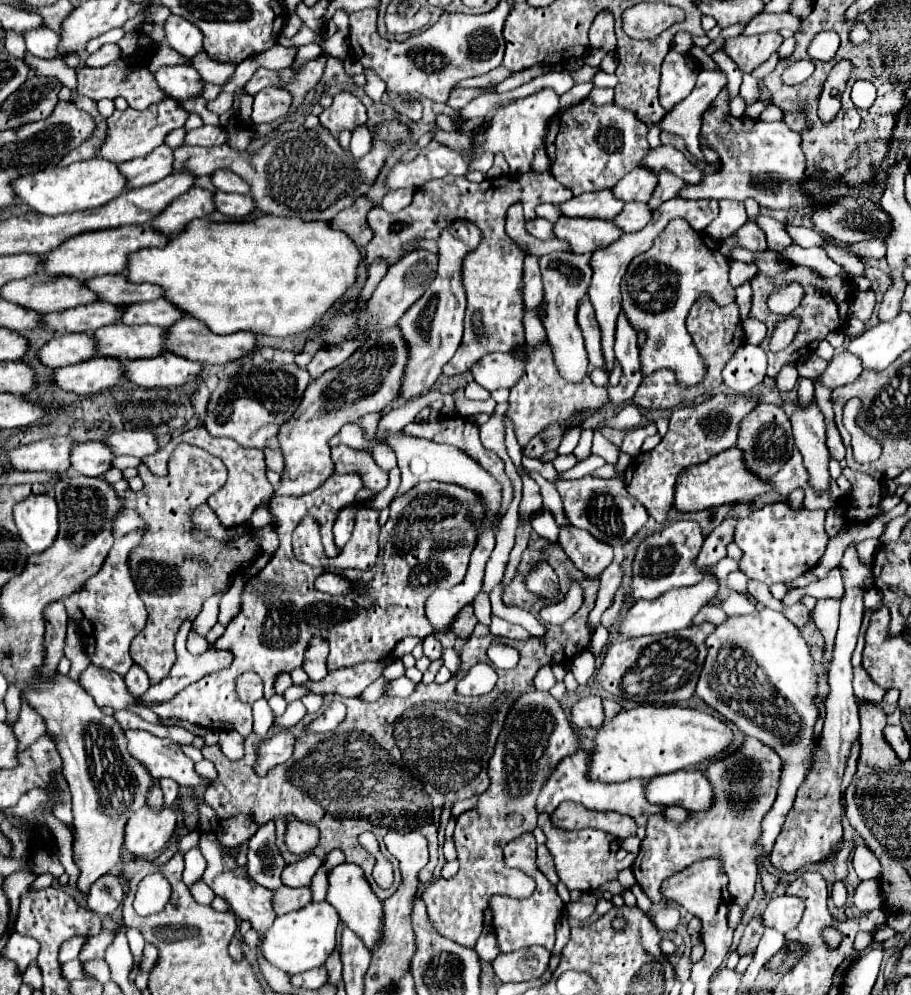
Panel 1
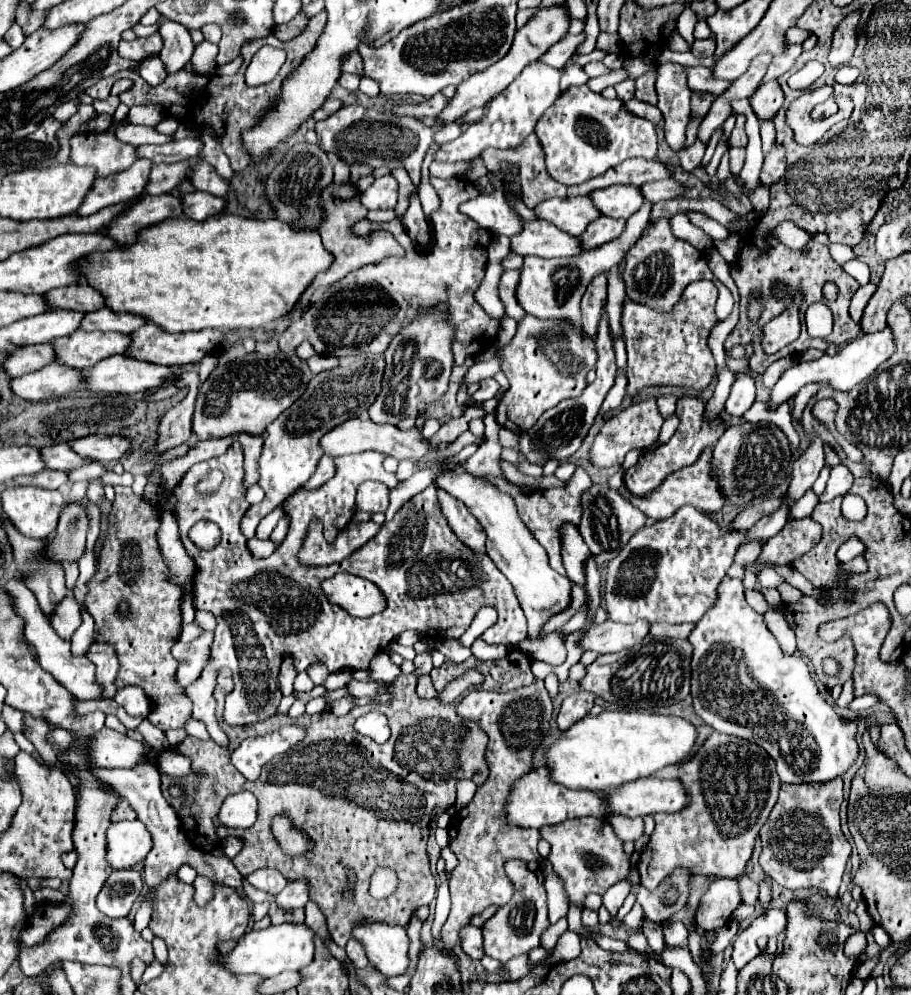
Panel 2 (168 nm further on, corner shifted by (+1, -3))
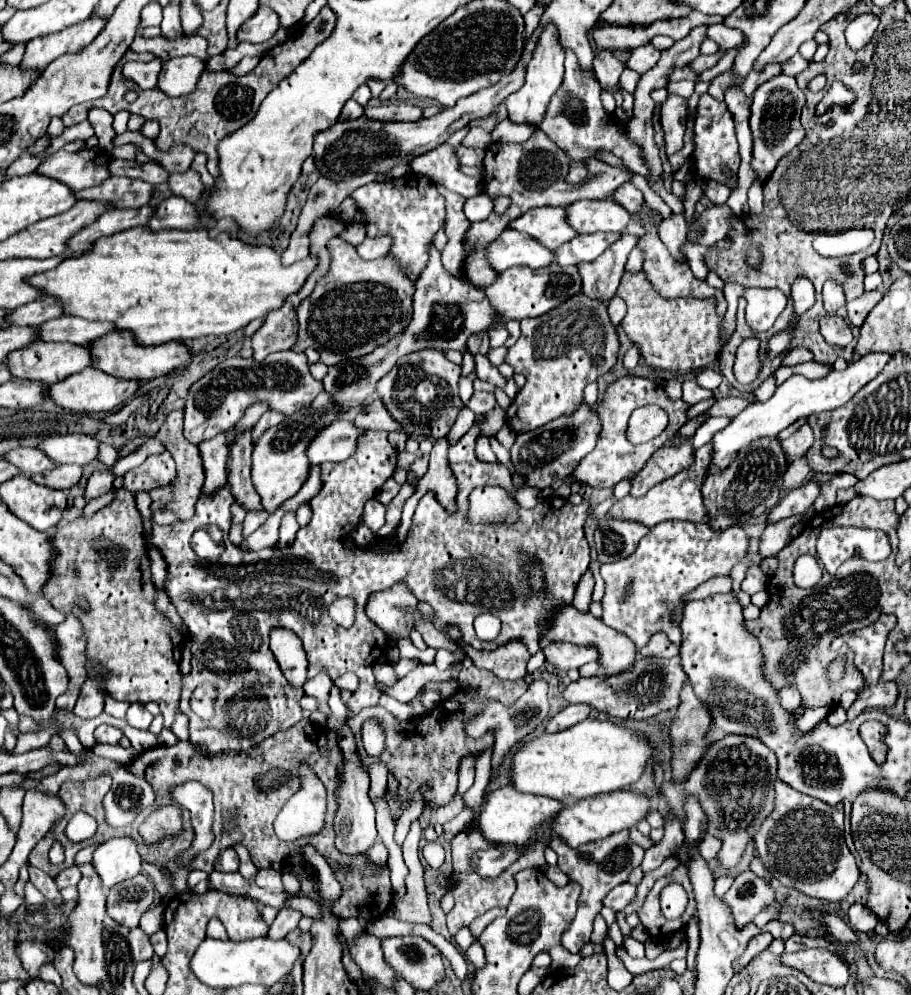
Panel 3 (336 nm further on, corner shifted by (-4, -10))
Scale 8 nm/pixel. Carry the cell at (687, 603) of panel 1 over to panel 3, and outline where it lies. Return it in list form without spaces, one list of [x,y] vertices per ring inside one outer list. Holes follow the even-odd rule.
[[[551,642],[543,654],[545,662],[549,662],[557,672],[581,668],[583,664],[597,660],[597,650],[593,646],[577,646],[567,642]]]

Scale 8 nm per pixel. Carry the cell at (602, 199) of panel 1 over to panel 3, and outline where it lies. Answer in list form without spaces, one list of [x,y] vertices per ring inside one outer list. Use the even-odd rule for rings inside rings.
[[[533,208],[531,212],[525,212],[517,220],[511,220],[509,226],[511,230],[519,230],[529,234],[531,238],[539,240],[545,248],[559,248],[567,240],[575,236],[575,230],[567,224],[565,220],[565,210],[563,208]]]

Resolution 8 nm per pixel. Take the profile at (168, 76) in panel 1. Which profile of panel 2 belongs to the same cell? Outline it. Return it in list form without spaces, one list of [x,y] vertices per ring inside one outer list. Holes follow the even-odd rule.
[[[158,57],[140,61],[140,75],[148,85],[160,85],[168,77],[166,67],[162,65],[162,59],[158,59]]]

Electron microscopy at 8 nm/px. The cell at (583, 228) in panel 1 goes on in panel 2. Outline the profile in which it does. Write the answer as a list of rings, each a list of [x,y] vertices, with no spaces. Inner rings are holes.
[[[528,221],[524,225],[524,231],[514,235],[512,239],[512,251],[518,255],[536,255],[544,259],[552,257],[574,257],[582,253],[582,241],[578,237],[570,237],[570,233],[562,233],[556,225],[550,225],[548,221]]]

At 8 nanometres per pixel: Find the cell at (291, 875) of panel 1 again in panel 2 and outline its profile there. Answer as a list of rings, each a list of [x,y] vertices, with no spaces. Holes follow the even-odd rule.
[[[288,881],[286,887],[276,895],[276,903],[282,909],[296,909],[304,907],[308,903],[308,893],[306,893],[306,881]]]

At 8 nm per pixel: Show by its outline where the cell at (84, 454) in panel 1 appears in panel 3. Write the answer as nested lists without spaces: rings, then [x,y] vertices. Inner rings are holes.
[[[13,448],[3,454],[3,458],[11,464],[15,464],[23,474],[31,476],[35,472],[43,472],[49,468],[55,468],[55,462],[51,462],[43,452],[37,448]]]

